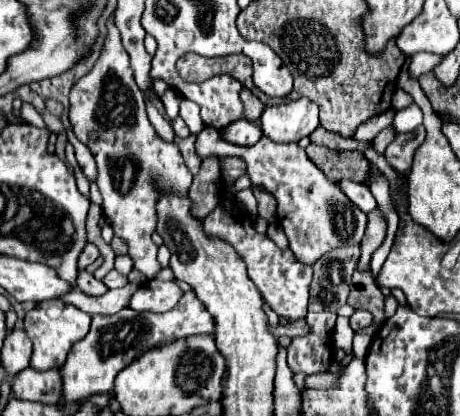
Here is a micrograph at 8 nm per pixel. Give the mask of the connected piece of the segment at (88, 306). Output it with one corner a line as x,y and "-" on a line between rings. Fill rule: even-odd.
128,284
118,290
108,290
100,298
92,298
76,288
76,290
70,290
70,294
66,292
64,296
60,296
60,300
68,304
76,304
82,312
88,312
88,314
116,314
128,304
128,298
132,292
136,292
136,288

